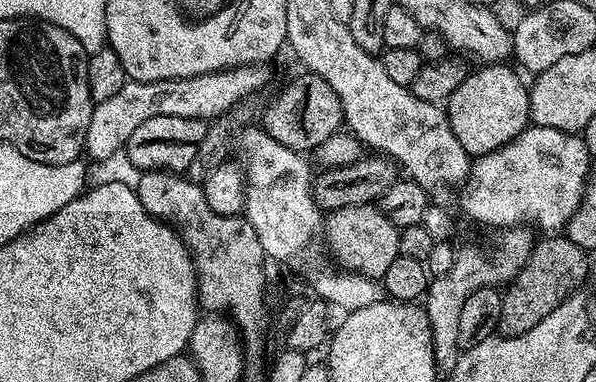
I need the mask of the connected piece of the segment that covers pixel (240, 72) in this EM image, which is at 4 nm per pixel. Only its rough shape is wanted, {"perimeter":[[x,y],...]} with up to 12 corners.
{"perimeter":[[263,65],[129,81],[95,103],[85,151],[111,159],[149,117],[214,121],[267,83]]}

